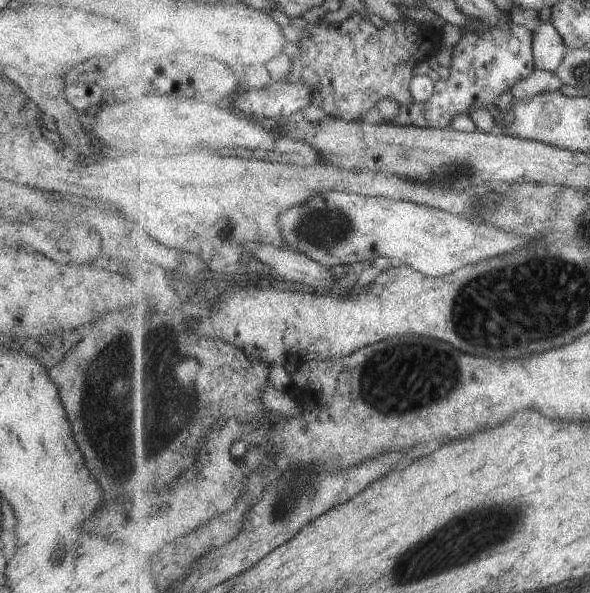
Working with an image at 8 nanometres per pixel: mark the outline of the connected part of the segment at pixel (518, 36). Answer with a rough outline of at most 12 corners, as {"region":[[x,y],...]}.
{"region":[[476,22],[450,76],[383,123],[450,128],[534,64],[533,25]]}

